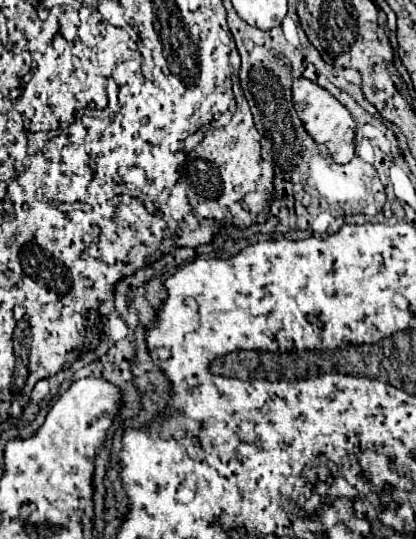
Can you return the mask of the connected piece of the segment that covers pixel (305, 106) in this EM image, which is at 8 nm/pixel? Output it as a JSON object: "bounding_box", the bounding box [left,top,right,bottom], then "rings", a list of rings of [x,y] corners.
{"bounding_box":[293,77,355,163],"rings":[[[303,77],[293,81],[293,101],[295,101],[295,111],[303,121],[307,133],[319,145],[327,147],[335,163],[349,163],[355,155],[355,119],[351,117],[351,113],[327,89]]]}

